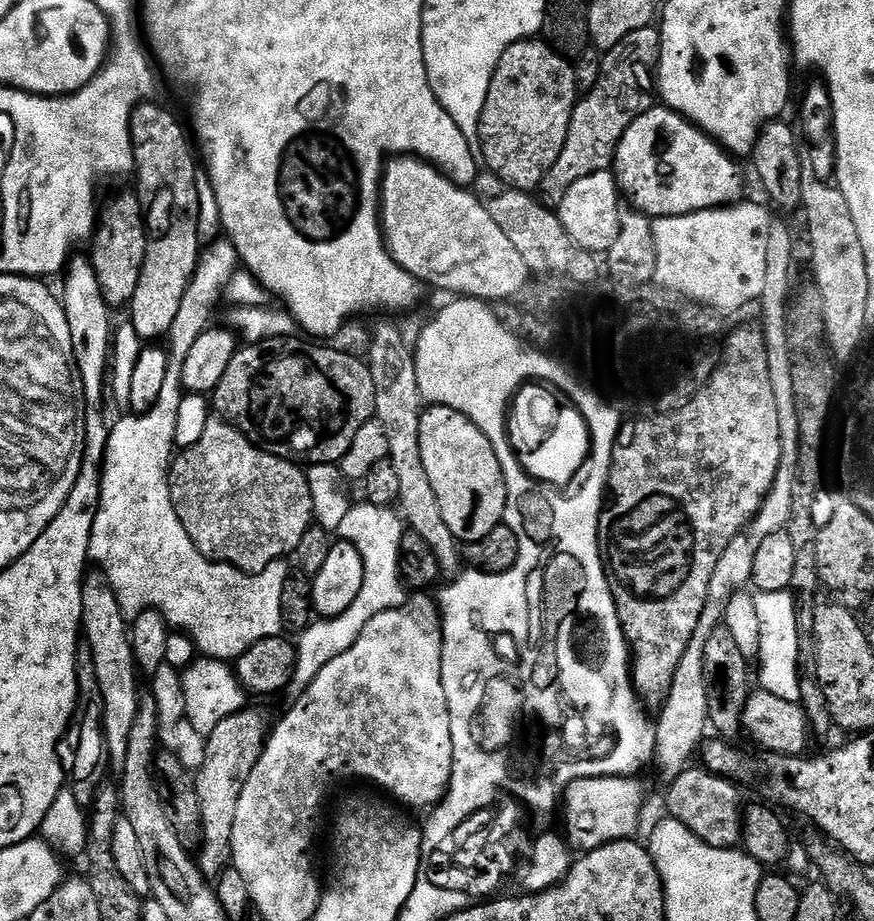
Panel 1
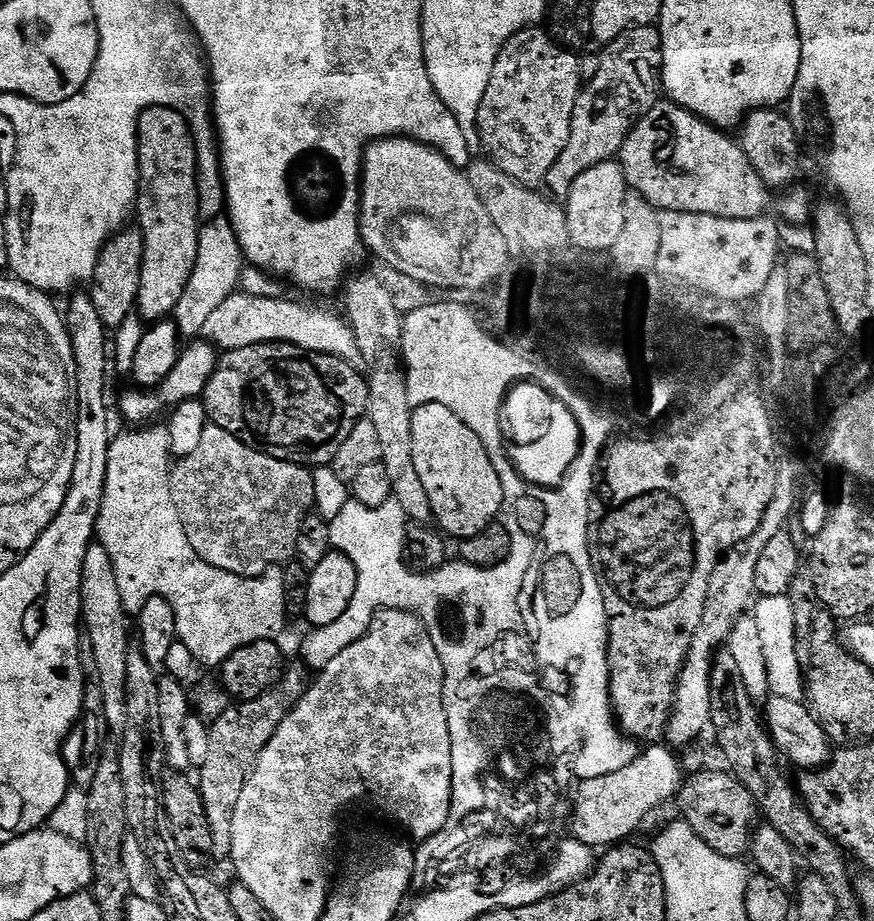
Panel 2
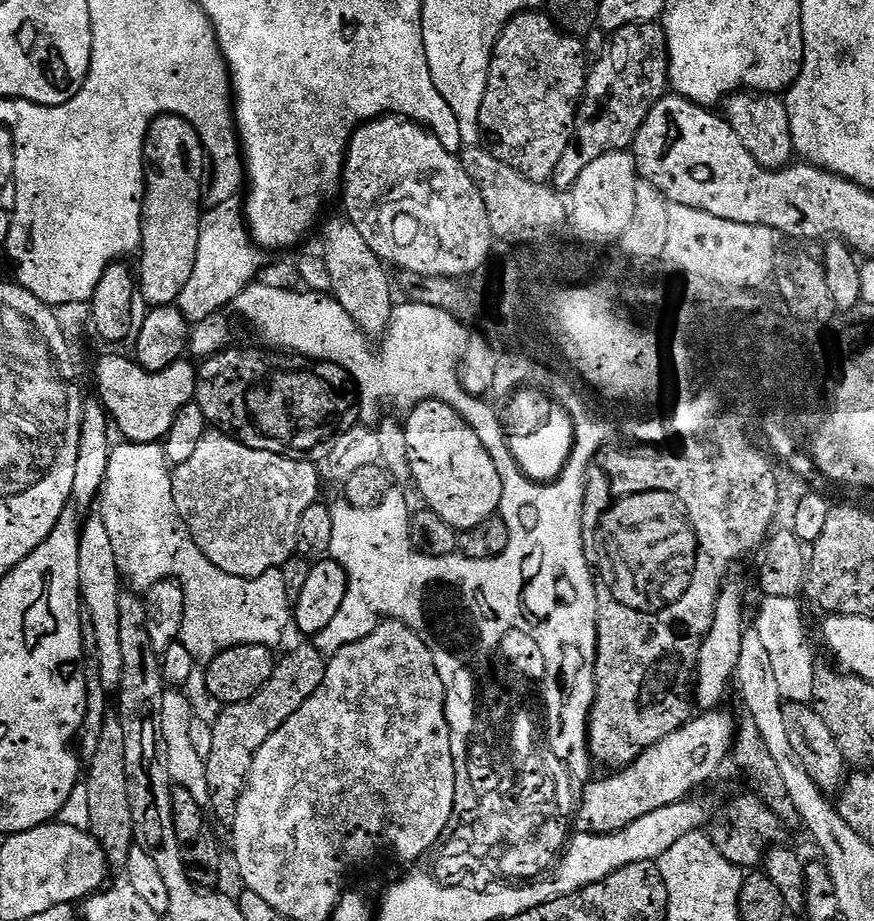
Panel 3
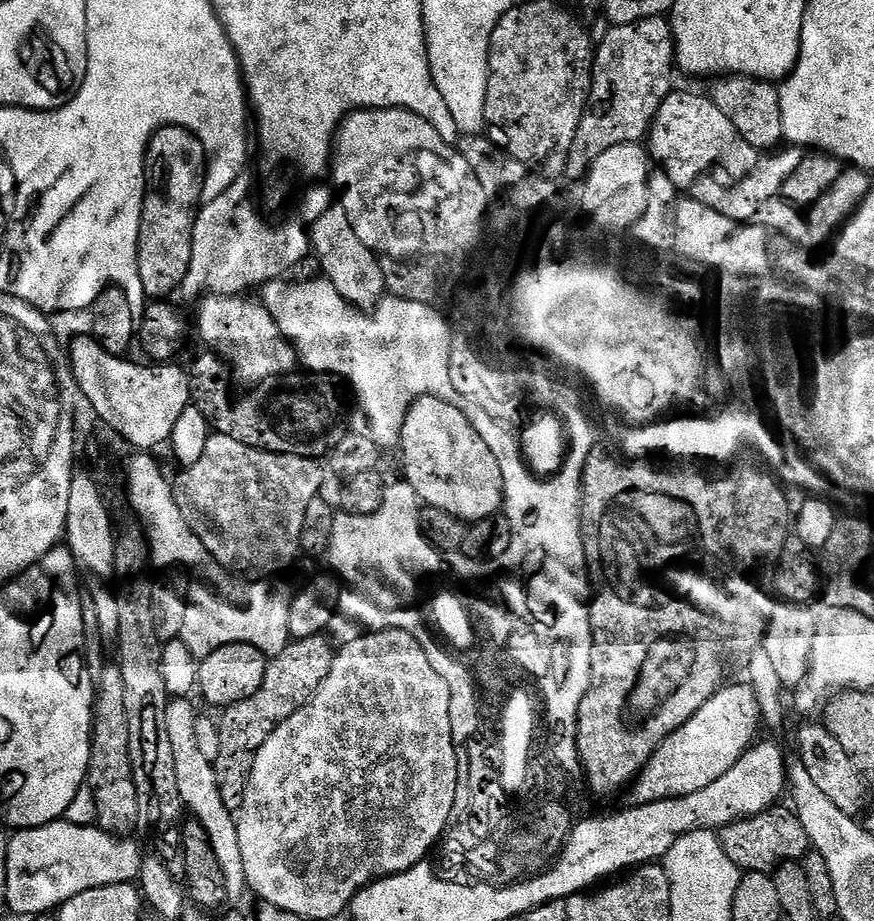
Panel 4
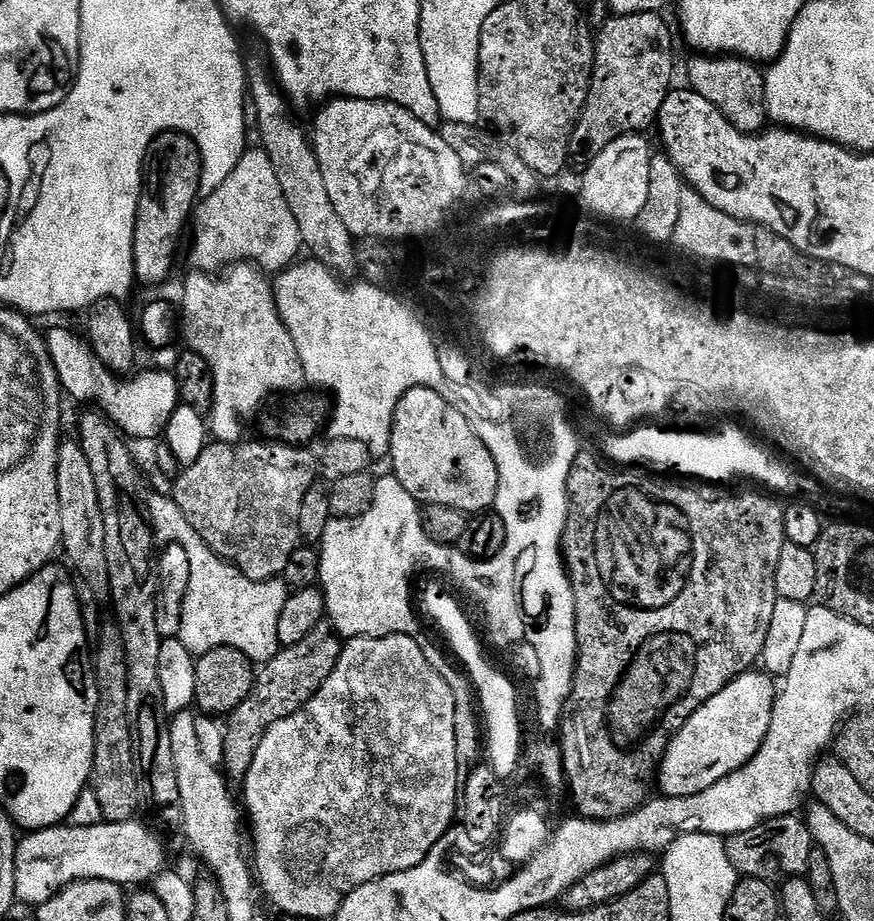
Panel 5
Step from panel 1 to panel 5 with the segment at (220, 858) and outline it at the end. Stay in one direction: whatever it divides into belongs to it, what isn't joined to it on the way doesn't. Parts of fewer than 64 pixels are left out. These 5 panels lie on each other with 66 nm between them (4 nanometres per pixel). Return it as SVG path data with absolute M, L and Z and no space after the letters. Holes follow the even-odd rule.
M322 622L289 648L281 647L280 653L268 664L259 669L256 685L239 706L227 717L224 733L226 734L226 754L222 765L227 779L232 782L243 781L254 762L254 754L270 726L290 718L298 709L303 708L314 698L314 694L330 678L334 666L342 651L341 637L331 623Z

